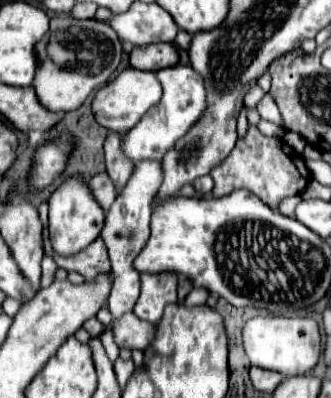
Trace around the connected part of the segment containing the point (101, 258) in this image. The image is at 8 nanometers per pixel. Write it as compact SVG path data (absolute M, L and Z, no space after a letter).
M102 238L94 240L94 244L86 246L82 252L76 252L74 256L54 256L54 262L68 270L68 272L80 272L86 280L92 280L100 272L110 272L110 260L108 260L108 250Z

